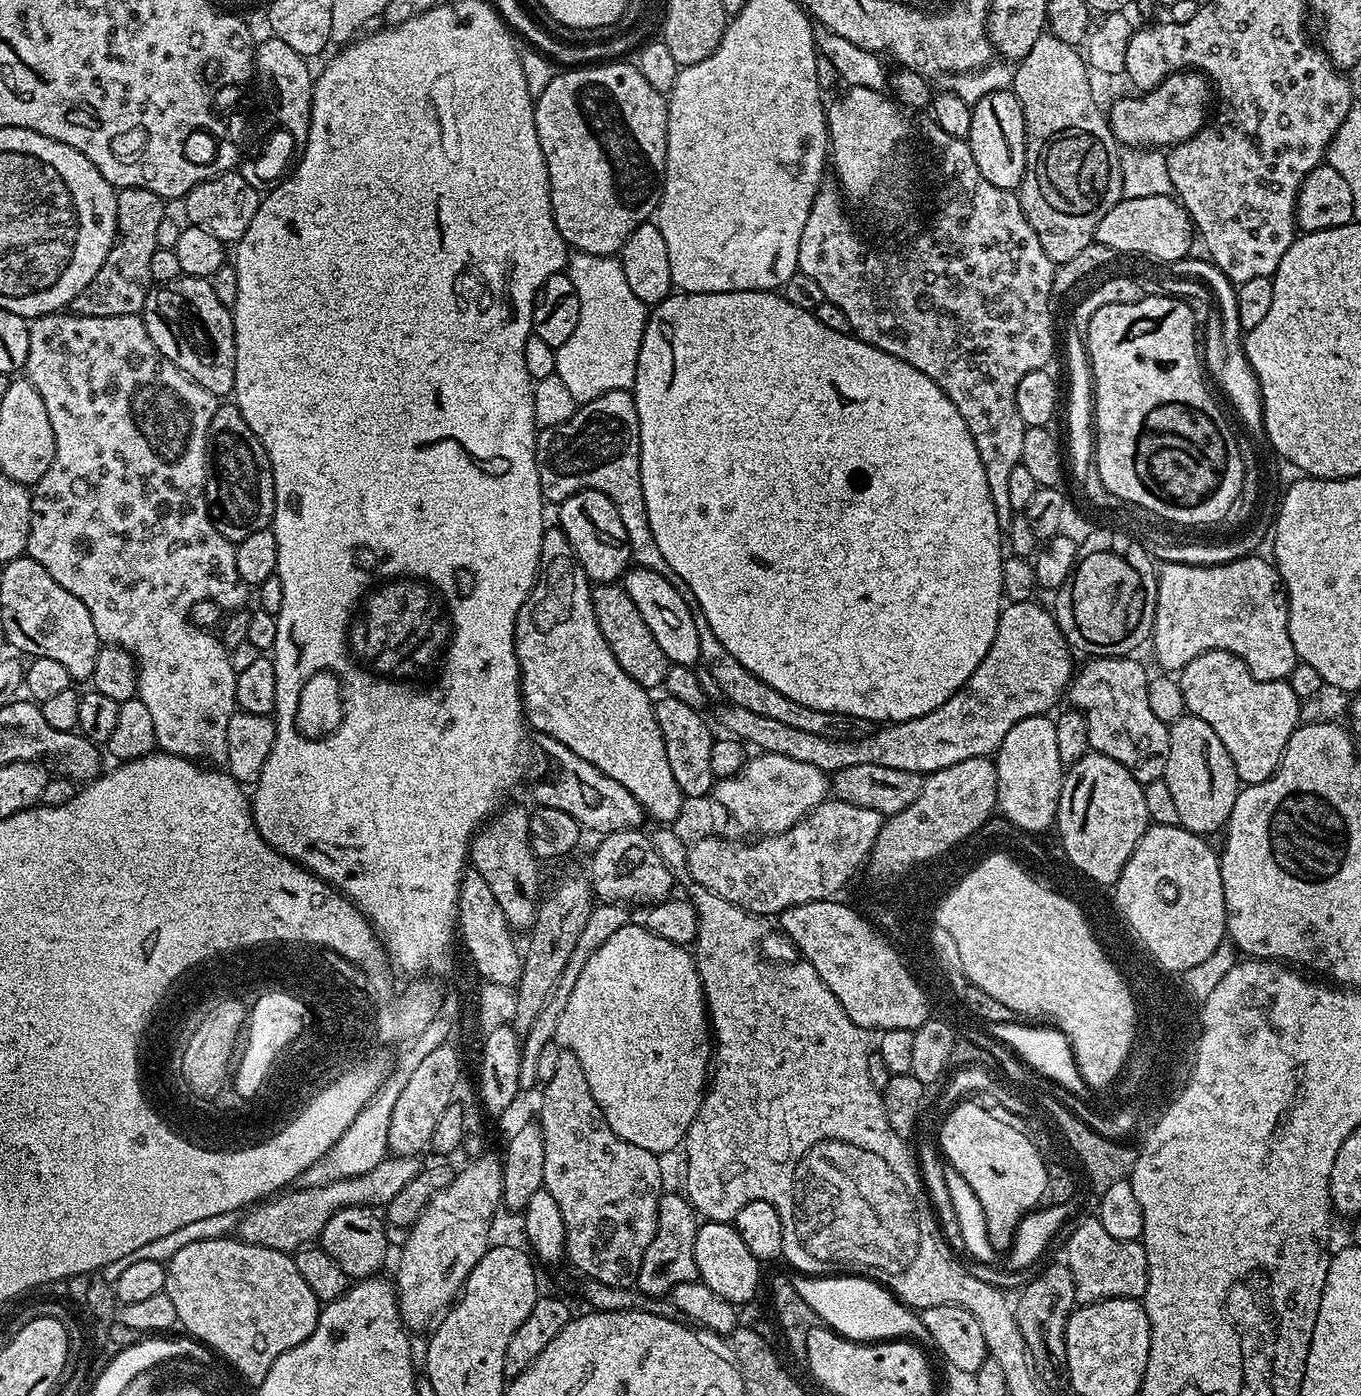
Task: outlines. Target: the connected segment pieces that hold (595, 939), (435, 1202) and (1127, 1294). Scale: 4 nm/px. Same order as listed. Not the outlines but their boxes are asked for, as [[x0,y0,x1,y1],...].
[[520,902,630,1090],[394,1154,504,1333],[1068,1216,1148,1304]]

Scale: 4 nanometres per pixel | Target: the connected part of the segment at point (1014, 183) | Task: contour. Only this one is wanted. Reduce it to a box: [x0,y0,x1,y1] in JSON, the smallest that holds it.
[966,90,1024,189]

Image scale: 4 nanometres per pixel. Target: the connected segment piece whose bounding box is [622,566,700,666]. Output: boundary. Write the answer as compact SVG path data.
M639 566L629 567L622 577L622 586L626 590L626 594L630 594L634 606L638 606L638 614L642 614L646 626L650 626L650 634L654 634L658 646L662 646L662 654L666 654L669 664L695 665L700 660L700 639L698 638L698 626L694 626L692 617L693 605L686 599L685 593L669 577Z

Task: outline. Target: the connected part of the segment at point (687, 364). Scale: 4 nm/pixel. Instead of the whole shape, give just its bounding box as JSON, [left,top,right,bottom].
[634,291,1006,722]

